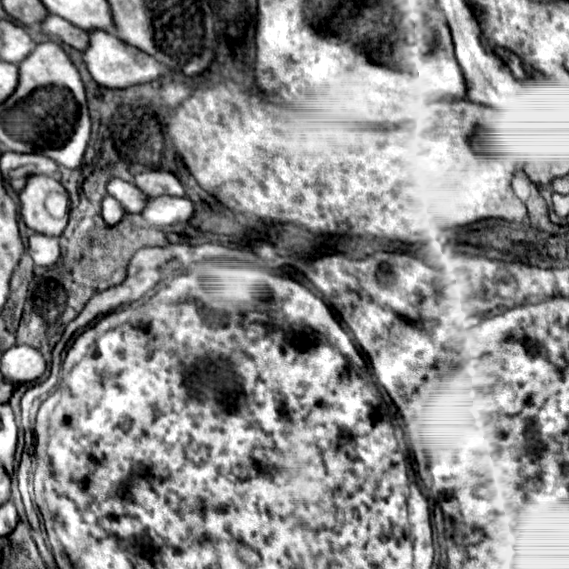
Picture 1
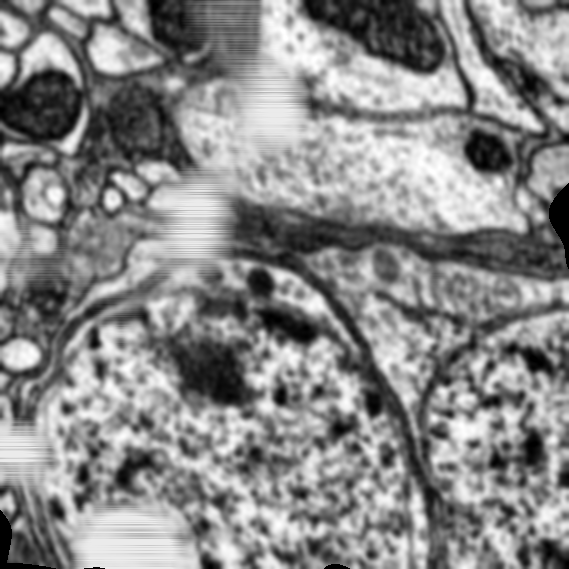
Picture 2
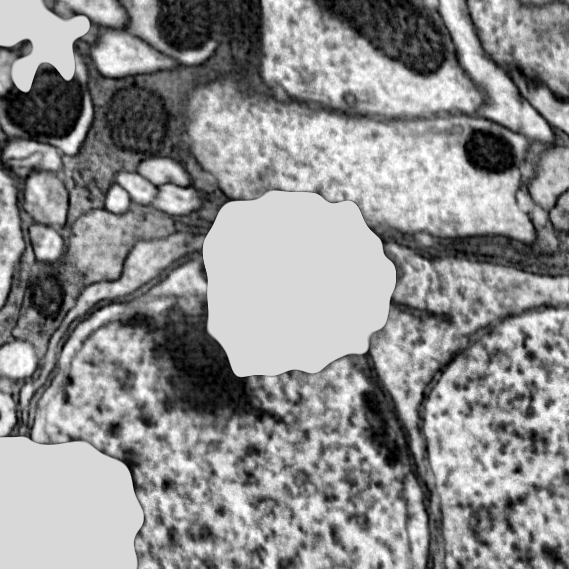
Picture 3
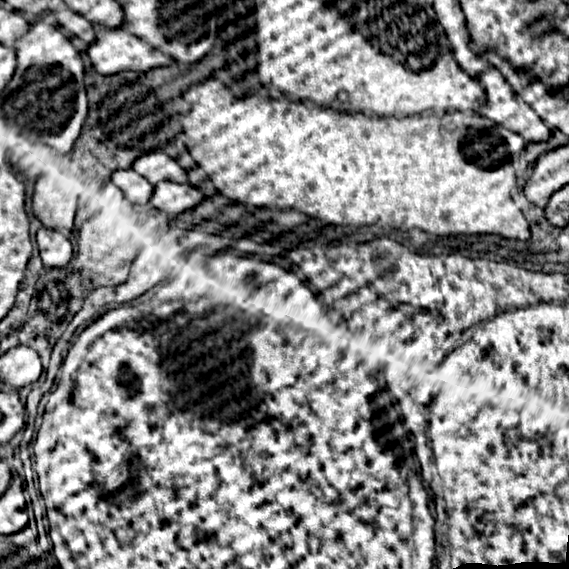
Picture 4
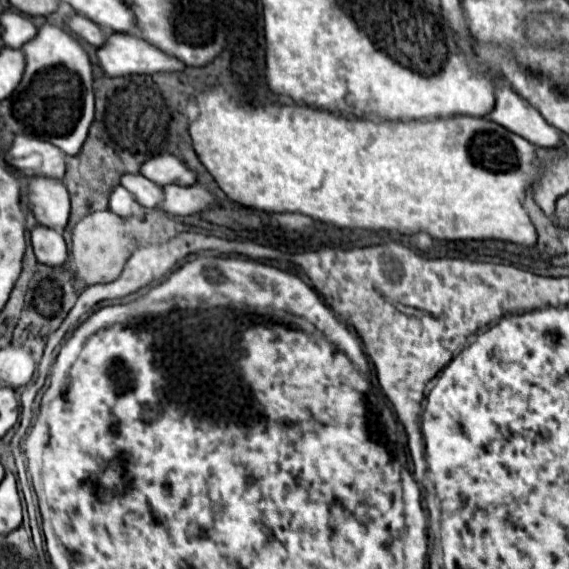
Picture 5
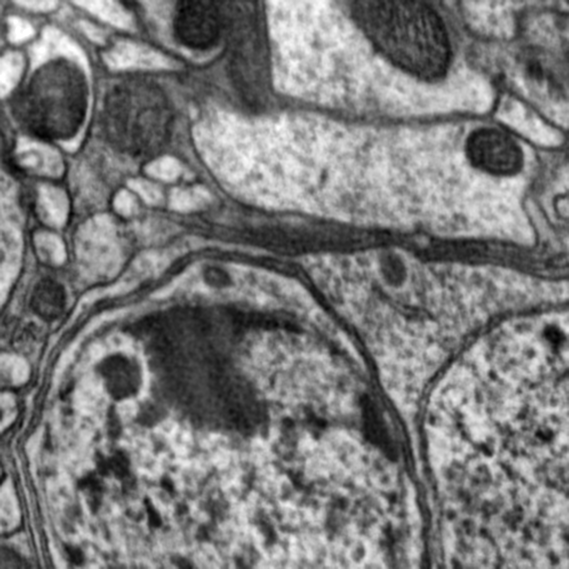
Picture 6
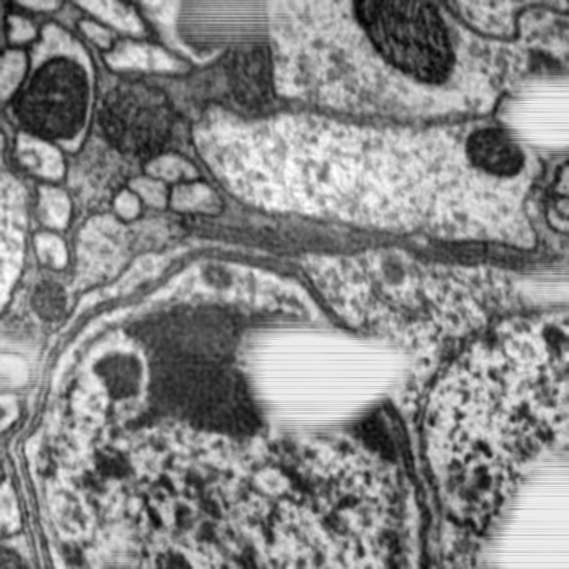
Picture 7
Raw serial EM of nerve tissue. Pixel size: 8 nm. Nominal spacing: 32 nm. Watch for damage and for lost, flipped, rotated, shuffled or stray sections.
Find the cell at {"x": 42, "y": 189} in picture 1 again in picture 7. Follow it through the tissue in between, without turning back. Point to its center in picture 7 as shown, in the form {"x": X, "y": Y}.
{"x": 54, "y": 206}

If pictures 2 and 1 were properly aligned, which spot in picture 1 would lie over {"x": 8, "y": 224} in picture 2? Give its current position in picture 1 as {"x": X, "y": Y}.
{"x": 10, "y": 235}

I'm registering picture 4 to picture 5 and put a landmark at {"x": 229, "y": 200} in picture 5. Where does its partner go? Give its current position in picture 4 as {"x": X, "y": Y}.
{"x": 223, "y": 197}

